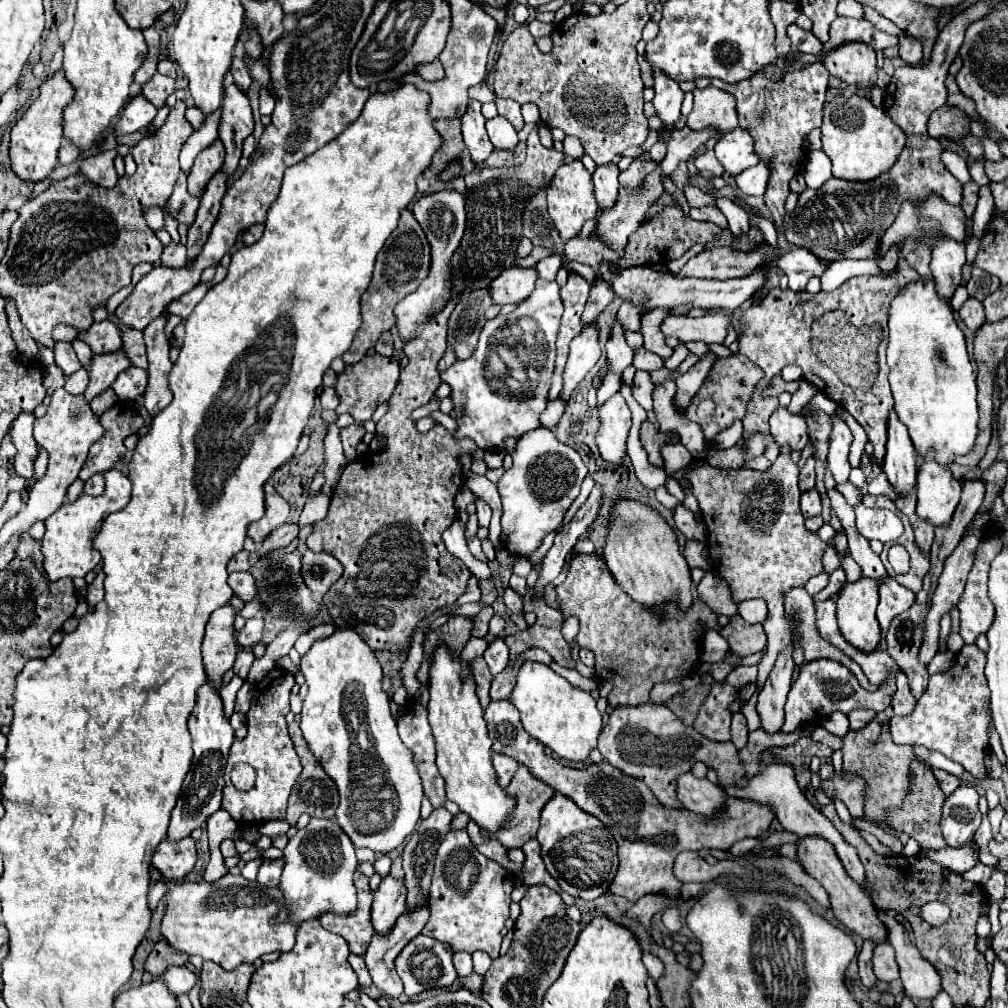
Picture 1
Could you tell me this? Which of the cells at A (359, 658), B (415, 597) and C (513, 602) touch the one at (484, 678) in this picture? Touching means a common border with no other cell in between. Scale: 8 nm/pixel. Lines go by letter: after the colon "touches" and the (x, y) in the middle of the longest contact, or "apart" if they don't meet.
A: apart
B: apart
C: apart

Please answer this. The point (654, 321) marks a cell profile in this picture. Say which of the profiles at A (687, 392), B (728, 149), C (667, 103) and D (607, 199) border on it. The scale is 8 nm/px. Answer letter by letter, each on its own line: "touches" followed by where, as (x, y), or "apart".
A: apart
B: apart
C: apart
D: apart

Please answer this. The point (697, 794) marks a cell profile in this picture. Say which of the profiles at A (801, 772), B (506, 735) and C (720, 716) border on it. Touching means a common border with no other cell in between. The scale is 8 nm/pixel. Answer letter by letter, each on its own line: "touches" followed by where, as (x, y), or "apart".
A: apart
B: touches (705, 813)
C: apart

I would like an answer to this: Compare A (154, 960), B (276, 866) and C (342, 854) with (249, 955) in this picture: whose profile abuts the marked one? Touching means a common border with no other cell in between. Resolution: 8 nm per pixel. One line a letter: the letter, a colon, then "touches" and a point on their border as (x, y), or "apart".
A: touches (174, 947)
B: touches (265, 885)
C: touches (278, 912)

